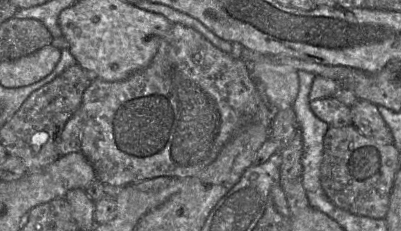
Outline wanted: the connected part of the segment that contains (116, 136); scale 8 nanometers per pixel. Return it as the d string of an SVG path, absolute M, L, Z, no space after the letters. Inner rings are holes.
M174 23L162 37L157 52L147 67L134 72L121 81L108 82L93 77L82 99L82 109L85 111L85 124L82 129L81 153L93 166L97 179L103 185L124 187L161 176L175 179L191 178L212 163L222 148L239 131L255 122L255 115L259 105L260 88L253 79L249 65L245 61L220 50L193 28Z

